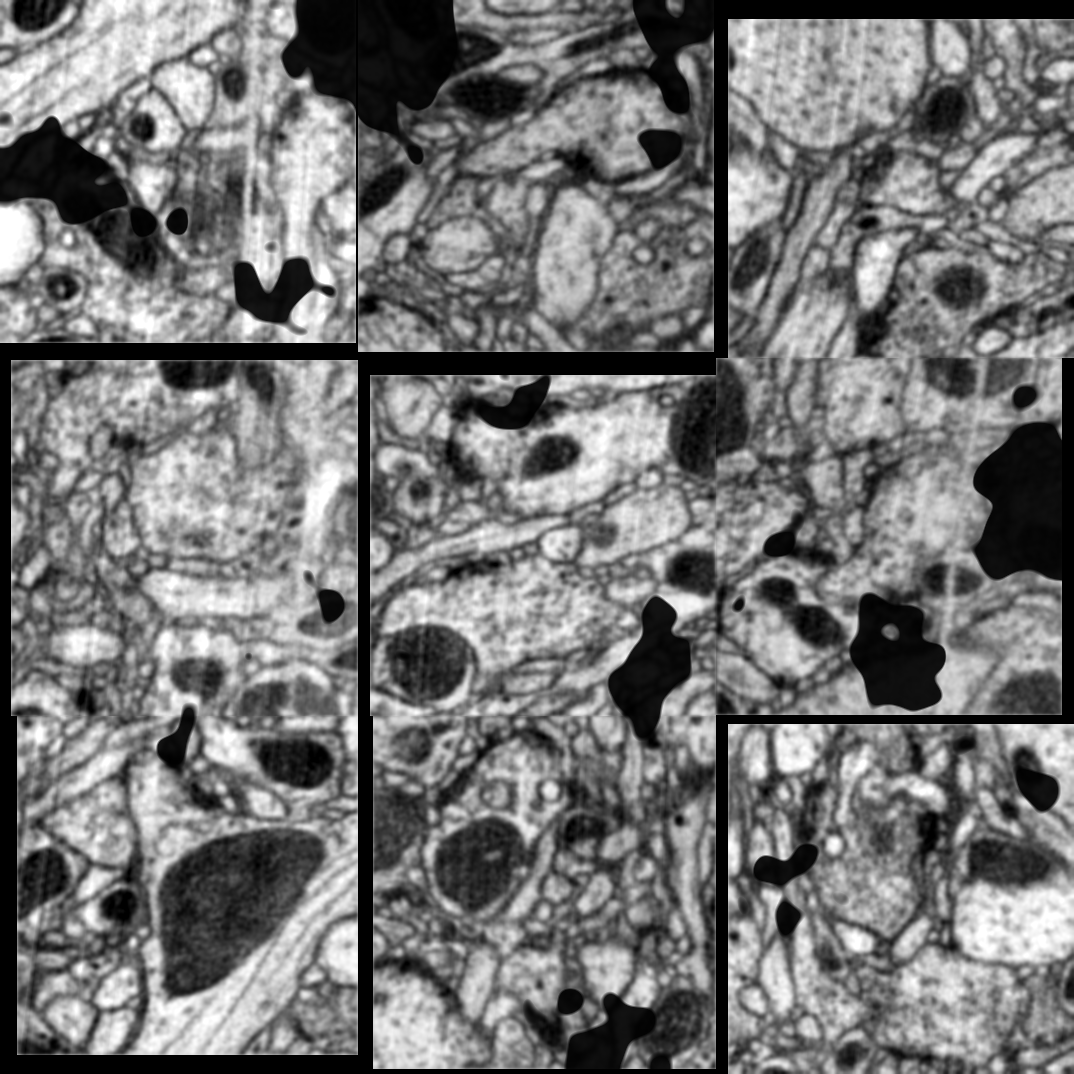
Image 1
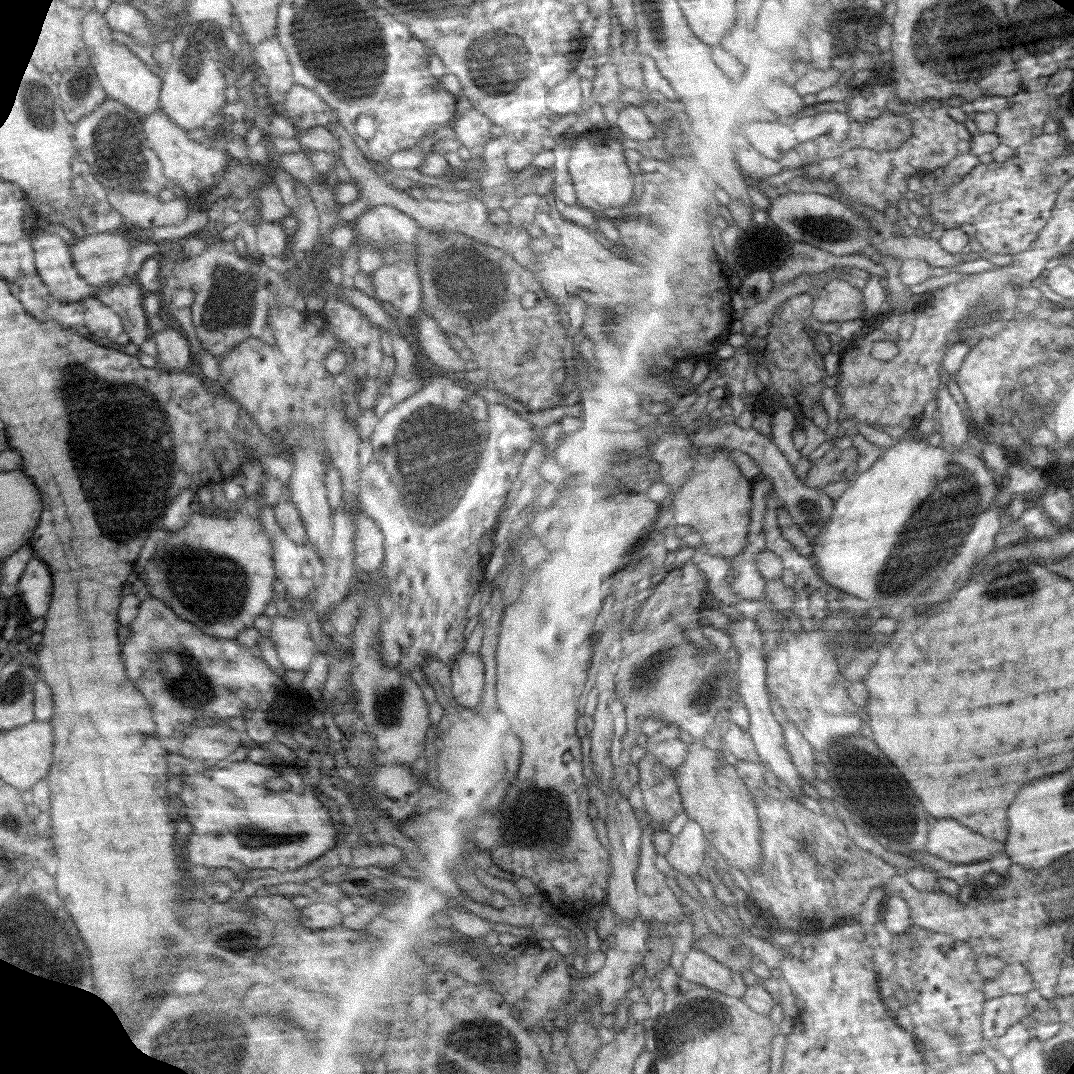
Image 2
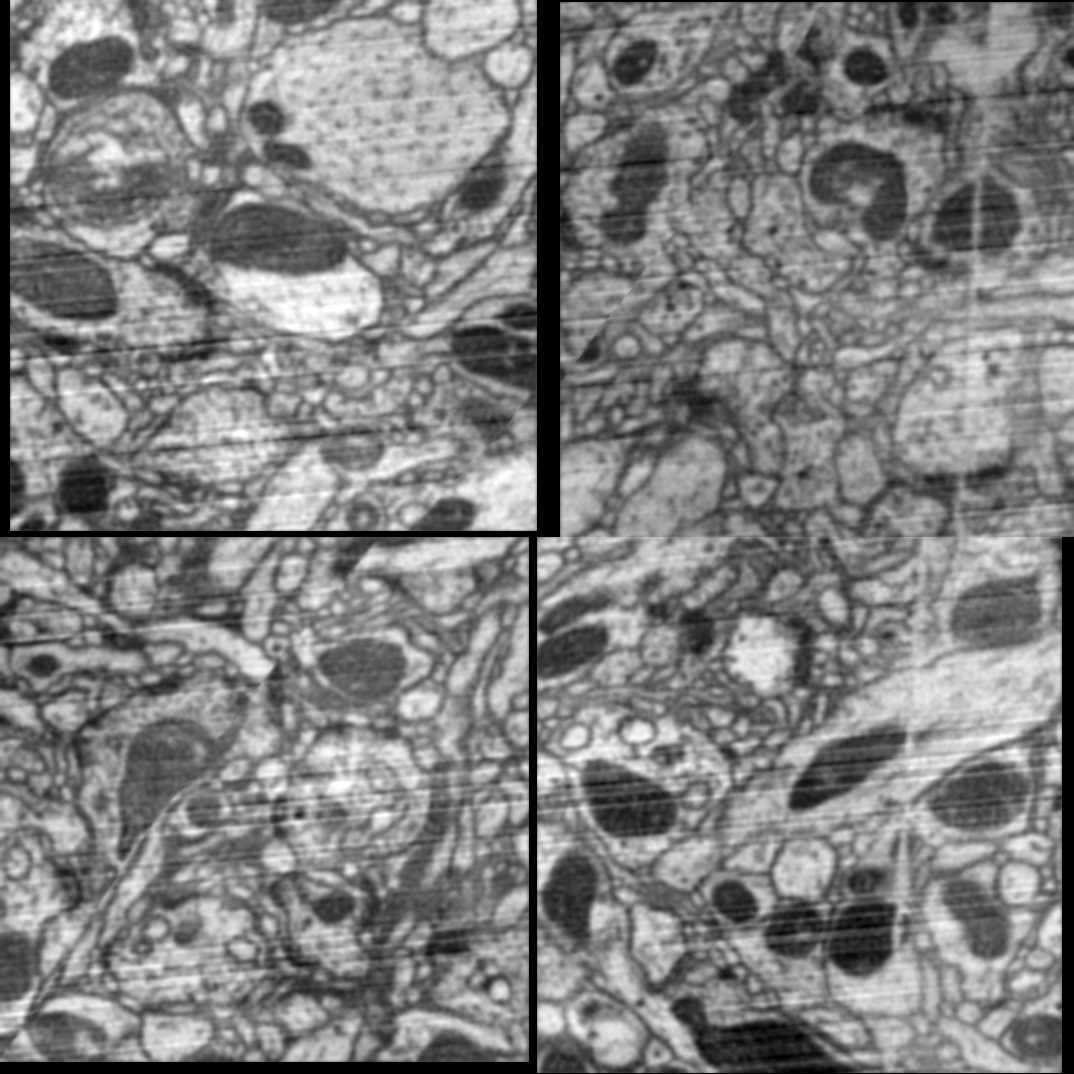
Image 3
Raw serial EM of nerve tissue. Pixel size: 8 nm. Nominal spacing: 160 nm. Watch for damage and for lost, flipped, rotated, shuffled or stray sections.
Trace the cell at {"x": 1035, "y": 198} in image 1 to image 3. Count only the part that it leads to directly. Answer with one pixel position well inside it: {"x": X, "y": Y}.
{"x": 601, "y": 308}

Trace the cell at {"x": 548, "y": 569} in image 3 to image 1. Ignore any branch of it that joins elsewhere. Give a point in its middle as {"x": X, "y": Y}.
{"x": 562, "y": 545}

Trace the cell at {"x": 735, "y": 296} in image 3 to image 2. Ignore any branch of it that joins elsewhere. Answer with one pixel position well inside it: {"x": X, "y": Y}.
{"x": 687, "y": 853}

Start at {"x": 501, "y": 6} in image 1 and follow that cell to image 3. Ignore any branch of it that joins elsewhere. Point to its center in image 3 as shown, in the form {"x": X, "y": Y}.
{"x": 88, "y": 403}

